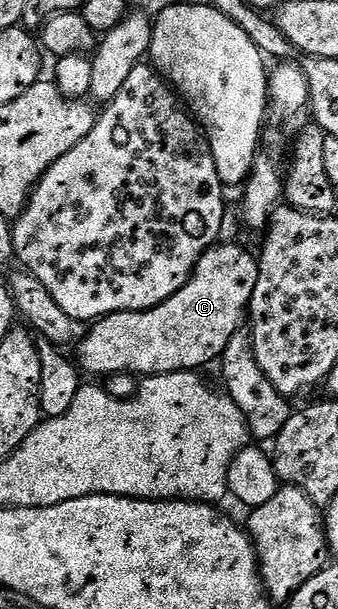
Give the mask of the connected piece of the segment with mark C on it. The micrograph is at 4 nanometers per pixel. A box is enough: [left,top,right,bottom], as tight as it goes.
[76,244,258,376]

